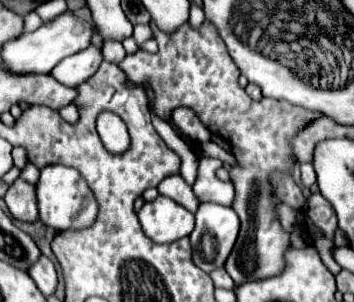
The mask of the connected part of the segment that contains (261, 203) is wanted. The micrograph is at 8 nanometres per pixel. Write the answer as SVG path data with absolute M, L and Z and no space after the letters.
M207 20L199 28L183 24L173 34L161 32L153 22L151 28L159 44L157 54L137 50L119 64L121 70L137 84L149 78L155 90L153 108L163 120L171 118L173 108L189 106L215 136L221 136L233 146L233 154L239 162L239 166L231 170L231 180L237 192L233 210L241 220L241 230L225 262L225 270L233 278L235 286L277 276L277 272L283 268L283 252L289 248L289 234L283 232L273 216L275 198L267 176L273 170L291 170L293 152L289 140L293 138L295 128L301 128L305 120L313 120L313 116L321 114L273 98L261 98L259 102L253 102L237 84L239 68L229 56L219 32Z

